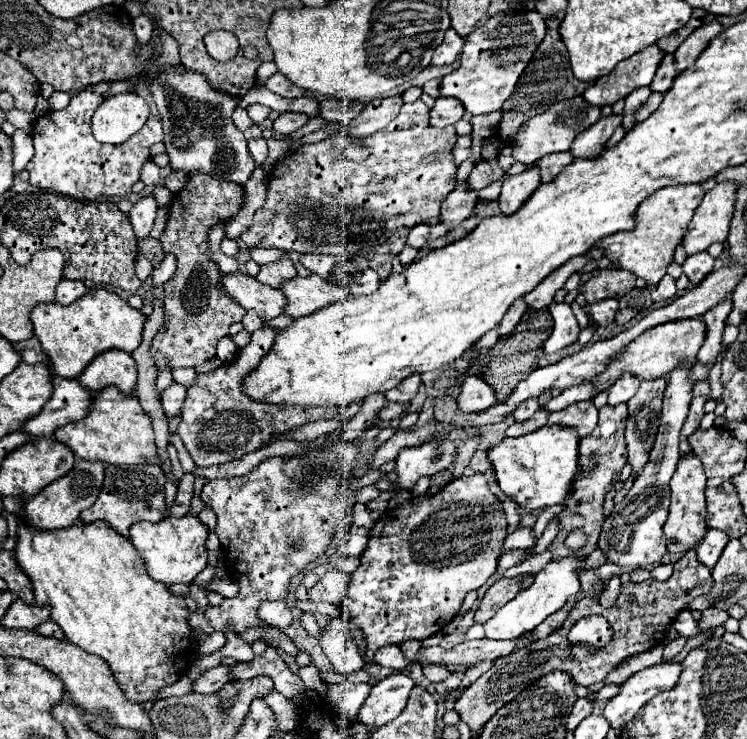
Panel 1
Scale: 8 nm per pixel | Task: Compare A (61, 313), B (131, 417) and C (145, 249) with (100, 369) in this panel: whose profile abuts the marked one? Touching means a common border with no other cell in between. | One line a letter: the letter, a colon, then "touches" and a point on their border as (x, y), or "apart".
A: touches (102, 353)
B: touches (116, 387)
C: apart

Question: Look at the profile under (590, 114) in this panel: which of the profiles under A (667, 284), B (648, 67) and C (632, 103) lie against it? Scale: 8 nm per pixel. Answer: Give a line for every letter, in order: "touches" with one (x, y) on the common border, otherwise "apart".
A: apart
B: touches (590, 103)
C: apart

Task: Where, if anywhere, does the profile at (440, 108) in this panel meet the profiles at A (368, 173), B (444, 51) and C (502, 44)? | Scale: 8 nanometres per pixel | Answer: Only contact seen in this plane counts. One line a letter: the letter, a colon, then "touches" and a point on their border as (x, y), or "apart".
A: touches (433, 125)
B: apart
C: touches (456, 99)

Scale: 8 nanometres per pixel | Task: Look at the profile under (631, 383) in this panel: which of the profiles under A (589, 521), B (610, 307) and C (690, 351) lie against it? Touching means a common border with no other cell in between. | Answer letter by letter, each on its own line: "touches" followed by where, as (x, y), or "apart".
A: touches (616, 404)
B: apart
C: touches (630, 373)

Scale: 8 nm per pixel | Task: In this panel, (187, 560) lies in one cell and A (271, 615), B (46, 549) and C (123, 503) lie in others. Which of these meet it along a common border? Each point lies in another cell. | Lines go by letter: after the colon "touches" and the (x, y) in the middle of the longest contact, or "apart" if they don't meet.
A: apart
B: touches (143, 564)
C: touches (145, 520)

